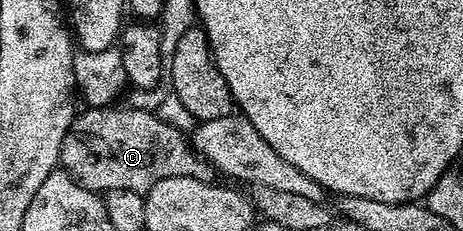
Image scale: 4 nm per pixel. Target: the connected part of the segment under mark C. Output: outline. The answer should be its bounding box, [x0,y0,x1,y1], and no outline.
[60,107,214,194]

